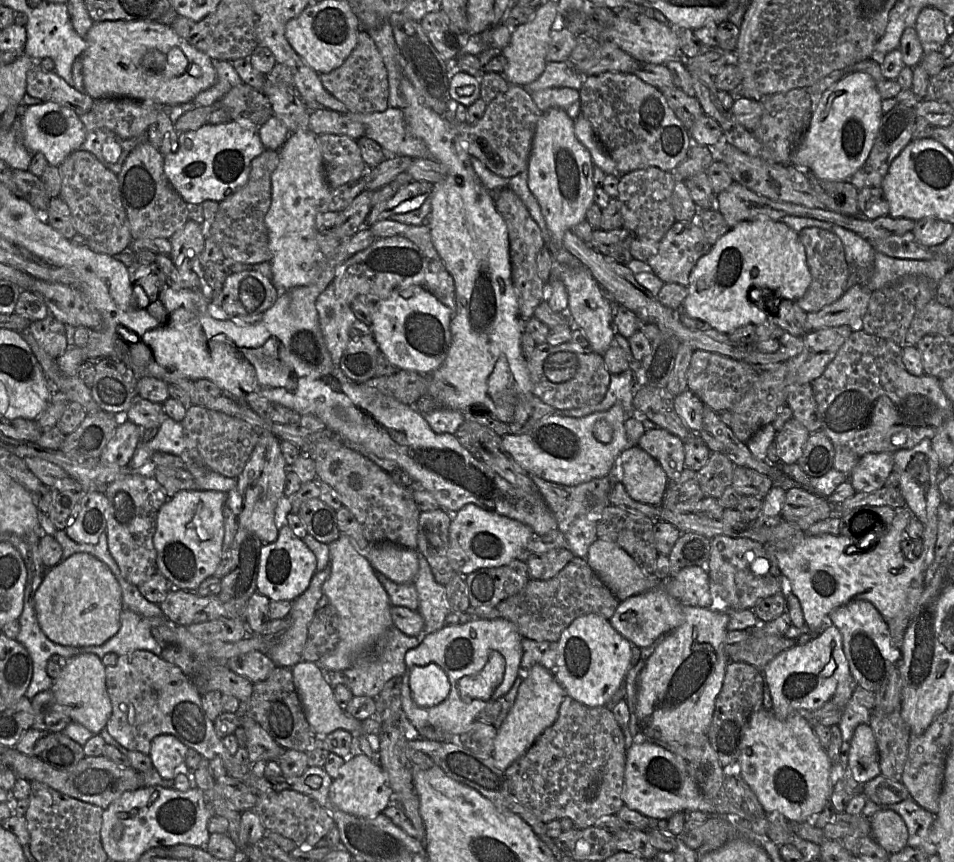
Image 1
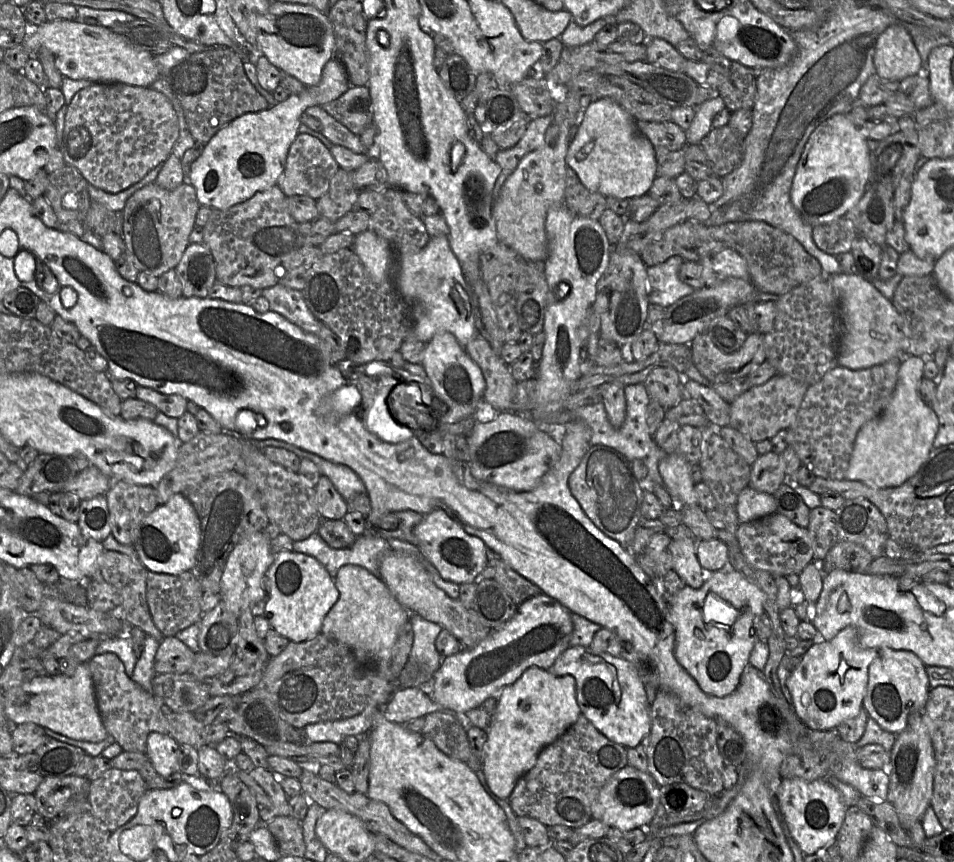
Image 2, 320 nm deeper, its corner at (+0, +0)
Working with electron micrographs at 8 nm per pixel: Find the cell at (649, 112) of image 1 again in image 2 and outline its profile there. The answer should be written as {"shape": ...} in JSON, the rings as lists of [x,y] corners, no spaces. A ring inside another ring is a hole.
{"shape":[[[636,120],[639,132],[651,142],[657,164],[662,164],[667,156],[686,146],[686,132],[673,121],[648,122]]]}

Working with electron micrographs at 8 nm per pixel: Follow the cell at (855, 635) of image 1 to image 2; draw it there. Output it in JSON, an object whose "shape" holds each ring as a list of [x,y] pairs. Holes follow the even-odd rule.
{"shape":[[[883,647],[868,669],[864,708],[881,728],[898,735],[906,729],[910,714],[923,712],[930,685],[926,665],[912,651]]]}

